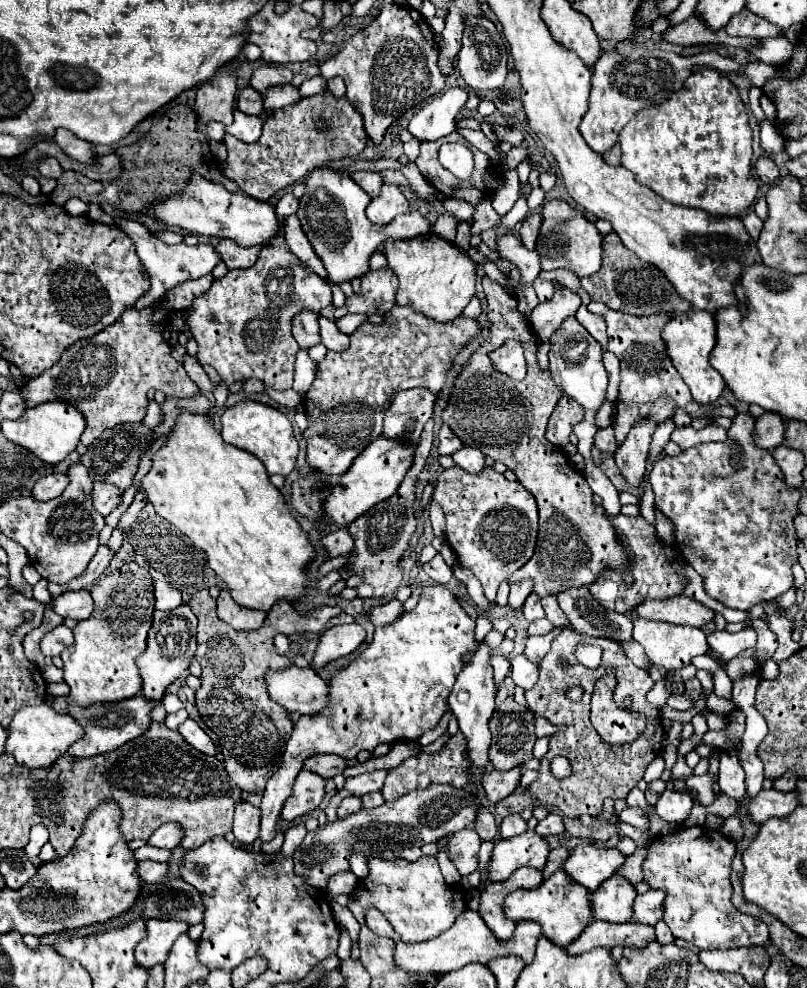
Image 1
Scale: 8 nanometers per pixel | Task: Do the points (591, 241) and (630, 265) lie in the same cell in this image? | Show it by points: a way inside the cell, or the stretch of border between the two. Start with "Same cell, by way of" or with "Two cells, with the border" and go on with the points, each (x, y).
Two cells, with the border (580, 279), (593, 276), (600, 270), (603, 254), (603, 237)

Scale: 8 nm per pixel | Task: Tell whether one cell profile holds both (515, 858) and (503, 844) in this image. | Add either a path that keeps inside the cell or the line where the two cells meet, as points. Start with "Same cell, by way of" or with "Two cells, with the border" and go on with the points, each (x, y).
Same cell, by way of (507, 853)

